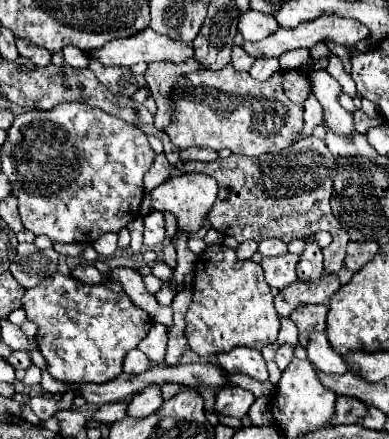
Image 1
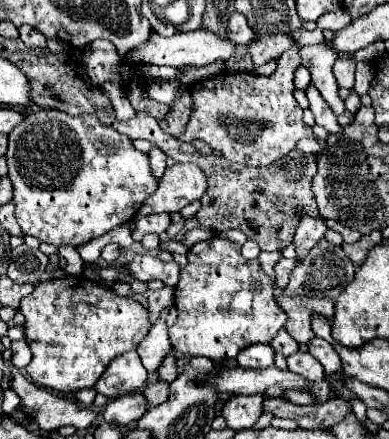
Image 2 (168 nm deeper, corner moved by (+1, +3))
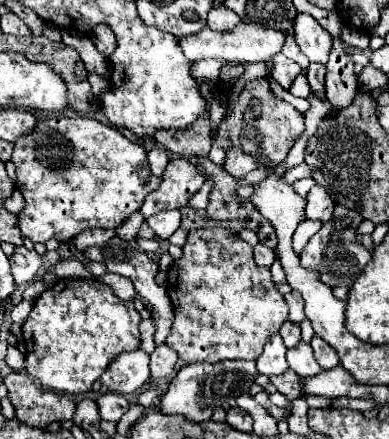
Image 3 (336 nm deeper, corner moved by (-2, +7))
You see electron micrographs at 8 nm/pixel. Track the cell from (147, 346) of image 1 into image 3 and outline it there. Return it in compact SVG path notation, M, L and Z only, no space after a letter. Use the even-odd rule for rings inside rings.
M168 344L156 346L154 352L150 354L152 380L162 380L164 376L168 376L168 374L174 370L176 360L178 360L178 354L176 354Z

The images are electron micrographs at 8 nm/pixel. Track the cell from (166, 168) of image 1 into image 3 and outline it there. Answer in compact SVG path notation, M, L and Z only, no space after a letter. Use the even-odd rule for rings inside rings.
M154 148L148 152L148 164L154 176L162 176L168 166L168 152L164 148Z

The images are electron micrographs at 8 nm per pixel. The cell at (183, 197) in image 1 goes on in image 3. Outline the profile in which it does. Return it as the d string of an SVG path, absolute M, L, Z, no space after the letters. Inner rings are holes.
M174 158L162 174L162 184L146 196L140 212L144 214L144 218L148 218L162 210L182 208L186 206L190 196L202 188L204 182L206 176L190 160Z

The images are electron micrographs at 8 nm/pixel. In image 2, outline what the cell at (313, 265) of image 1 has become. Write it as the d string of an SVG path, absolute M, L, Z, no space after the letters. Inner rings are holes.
M303 214L293 238L293 244L297 246L297 258L303 260L309 254L309 250L325 236L325 232L327 232L325 218L313 218Z

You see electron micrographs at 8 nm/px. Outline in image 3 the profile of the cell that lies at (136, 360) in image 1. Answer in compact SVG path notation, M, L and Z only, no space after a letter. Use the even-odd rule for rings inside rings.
M142 348L122 352L110 362L100 382L110 392L120 392L120 394L136 392L142 386L146 386L150 380L148 362L150 362L150 356Z

